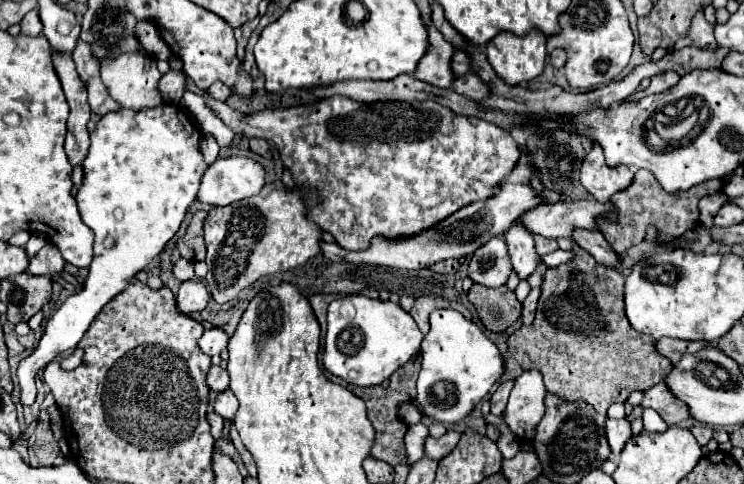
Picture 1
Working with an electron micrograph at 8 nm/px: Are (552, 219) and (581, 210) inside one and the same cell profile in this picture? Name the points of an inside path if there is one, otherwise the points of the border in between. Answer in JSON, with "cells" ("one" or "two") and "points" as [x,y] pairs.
{"cells":"one","points":[[558,220]]}

